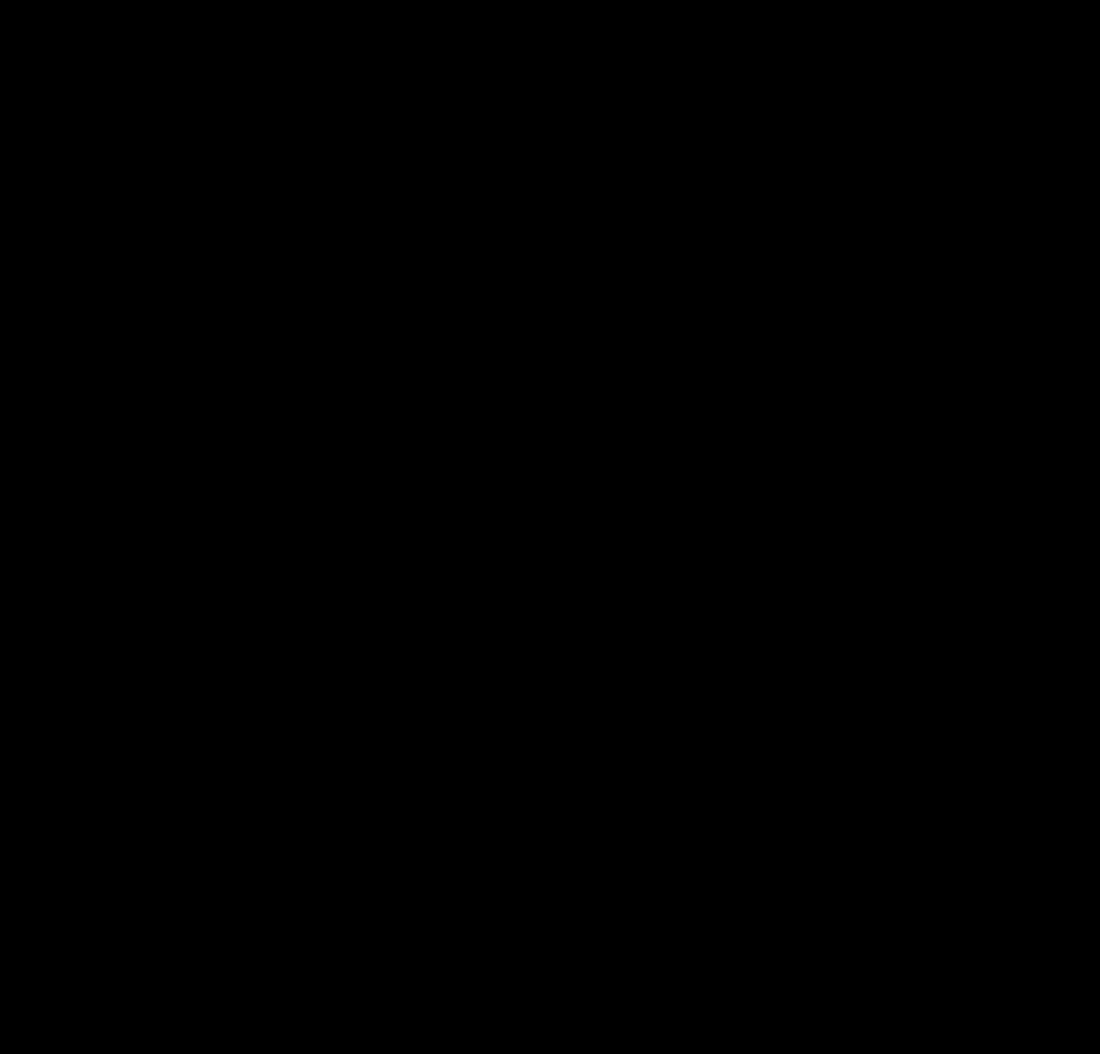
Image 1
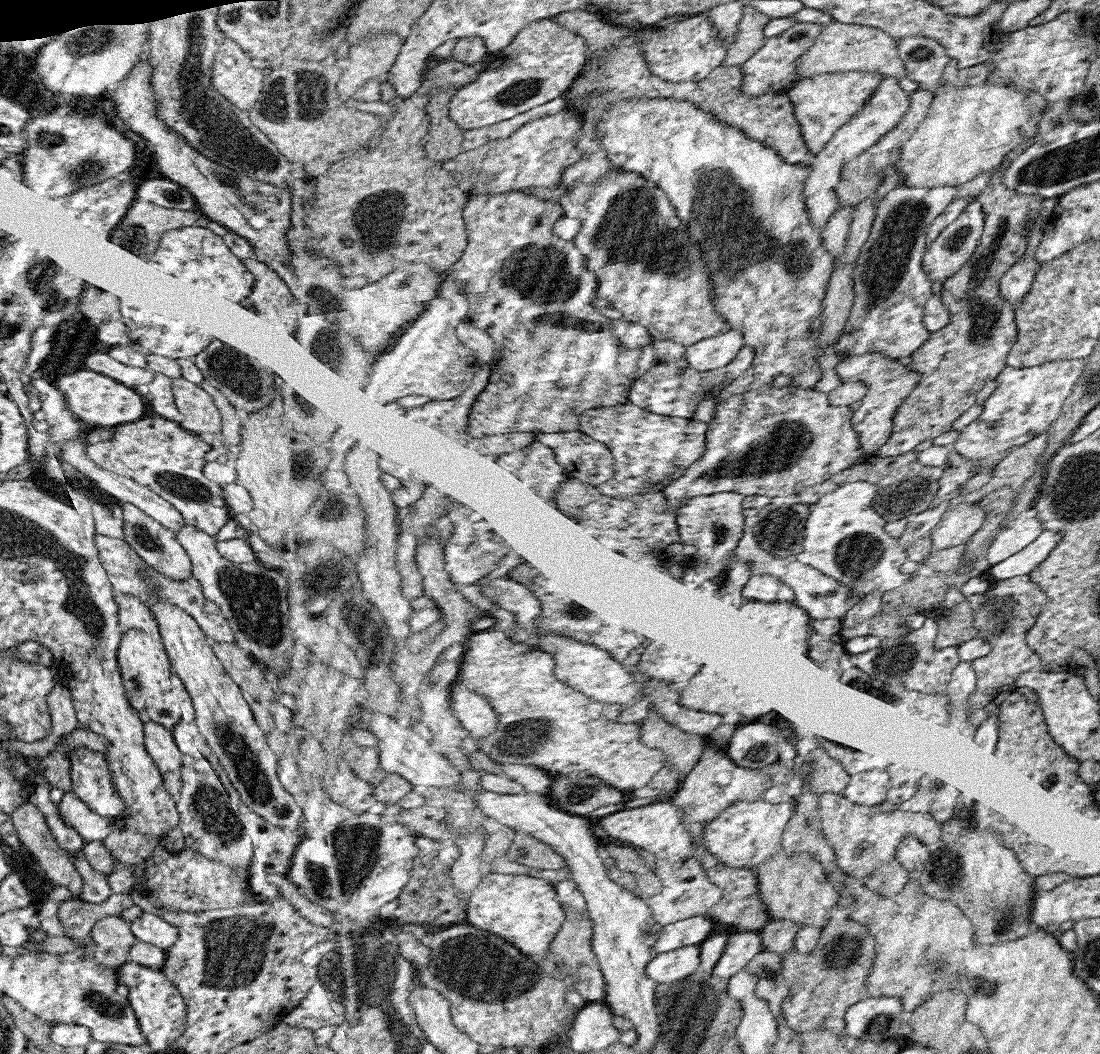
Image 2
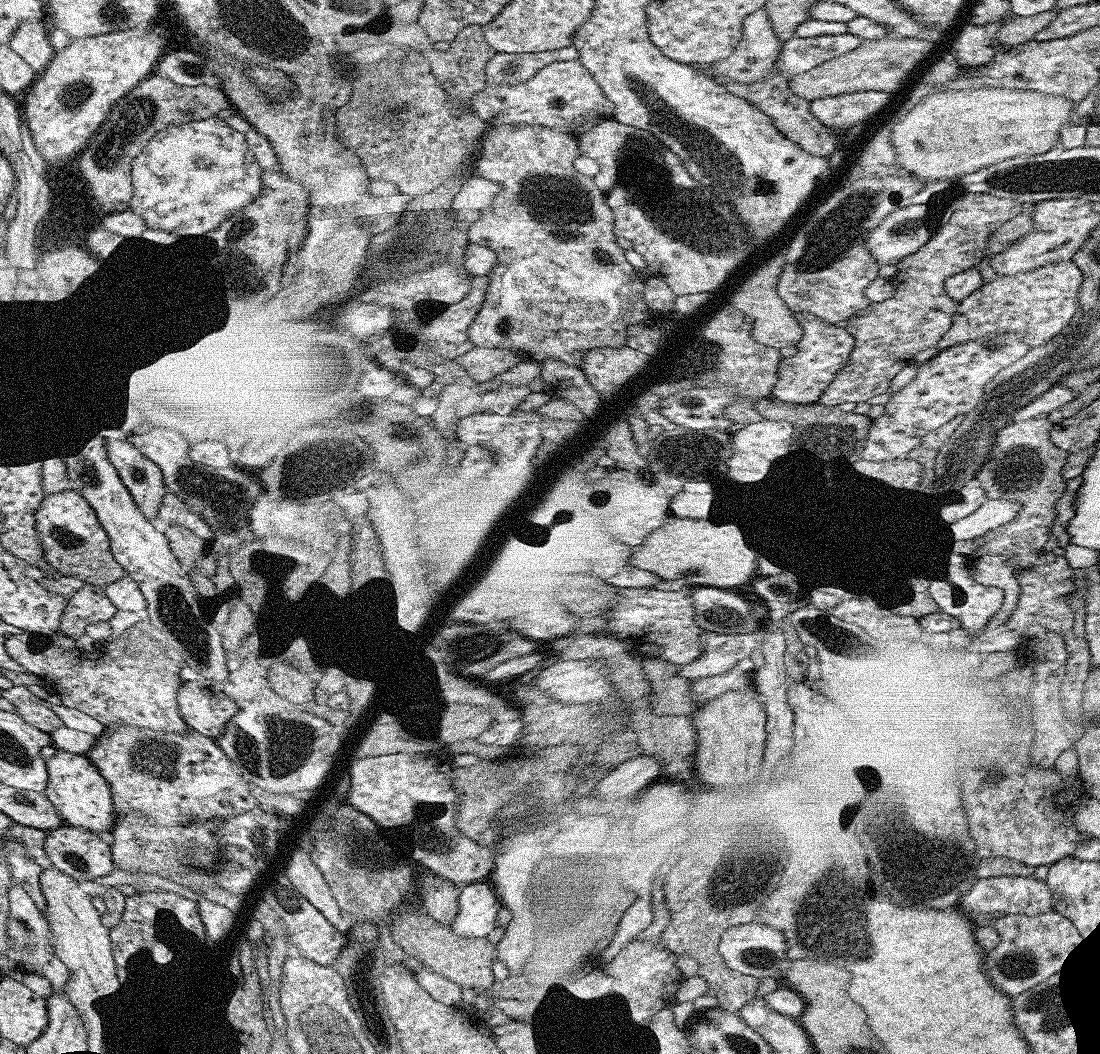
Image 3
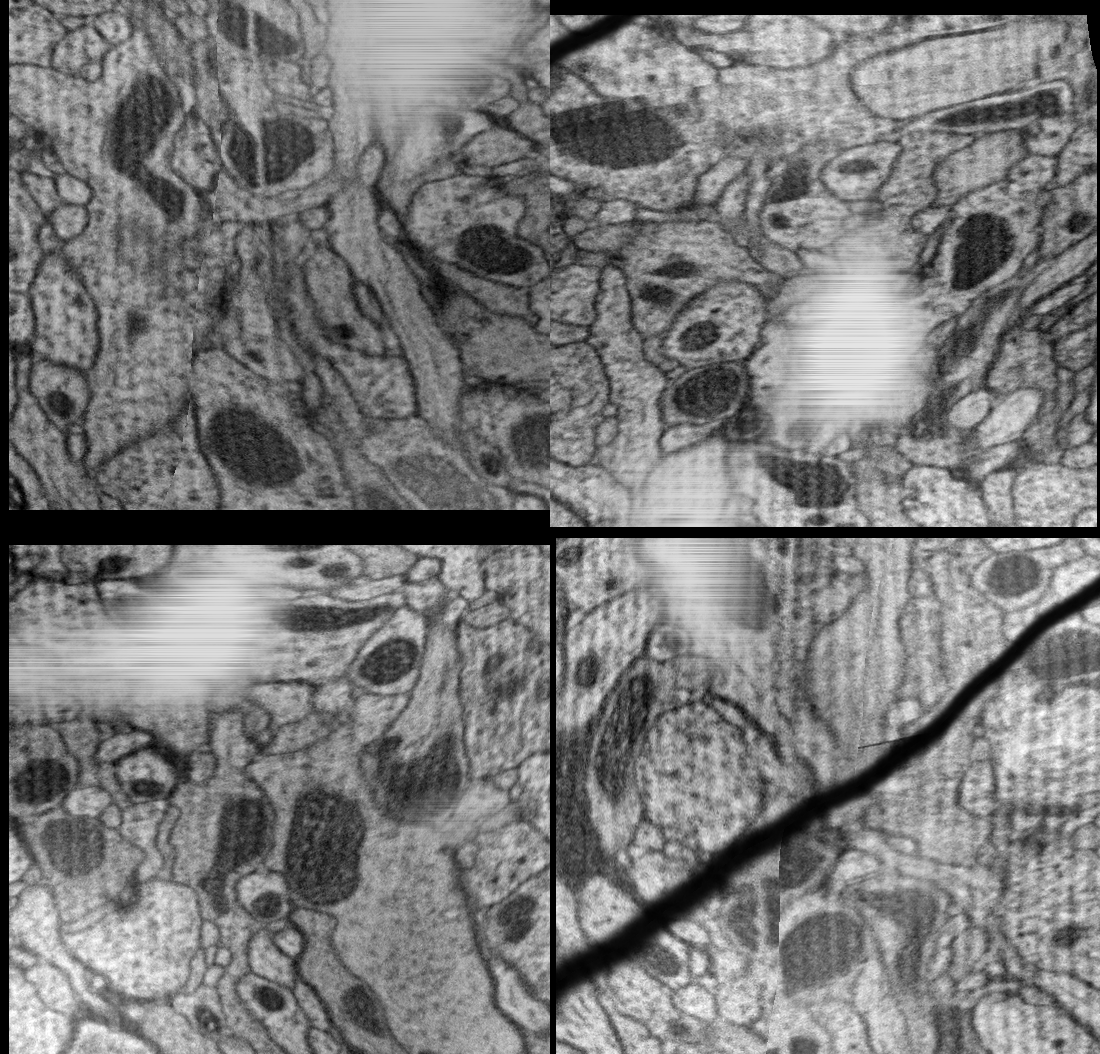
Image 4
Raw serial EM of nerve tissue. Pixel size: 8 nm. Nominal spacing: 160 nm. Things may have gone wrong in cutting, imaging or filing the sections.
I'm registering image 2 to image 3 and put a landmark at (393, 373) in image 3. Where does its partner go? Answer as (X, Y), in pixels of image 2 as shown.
(365, 478)

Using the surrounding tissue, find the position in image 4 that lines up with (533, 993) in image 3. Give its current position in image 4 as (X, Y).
(63, 936)

